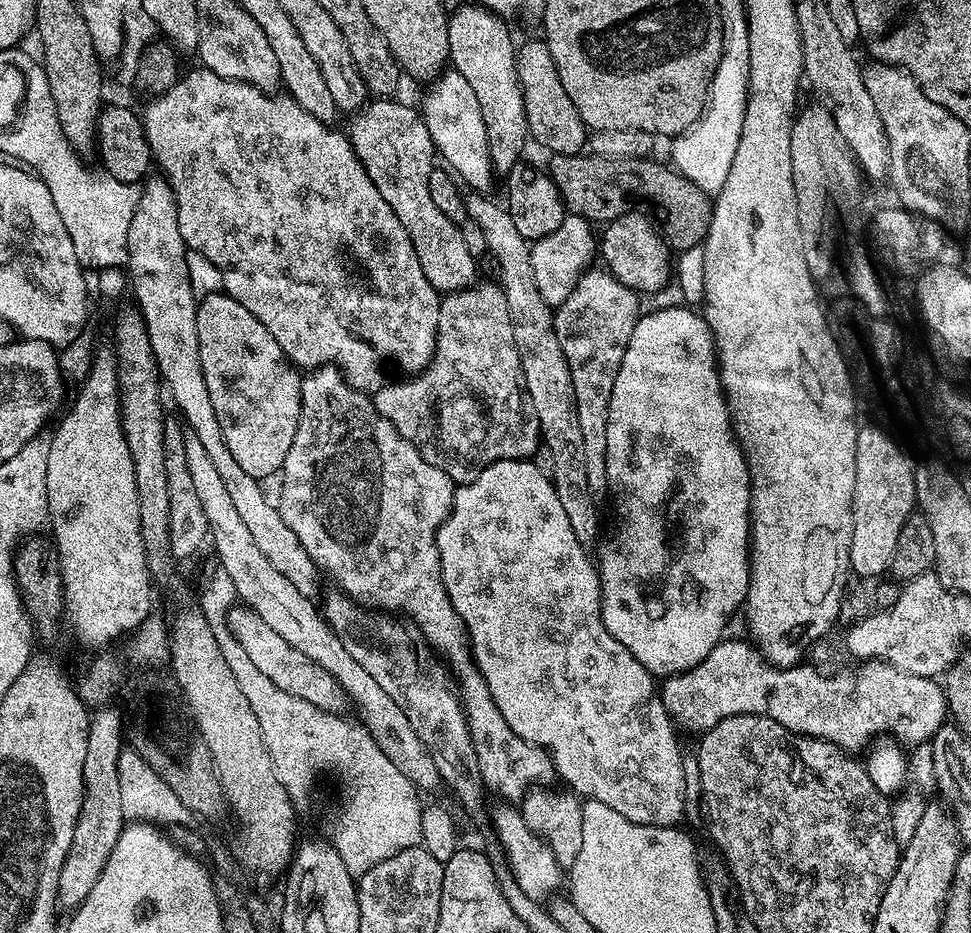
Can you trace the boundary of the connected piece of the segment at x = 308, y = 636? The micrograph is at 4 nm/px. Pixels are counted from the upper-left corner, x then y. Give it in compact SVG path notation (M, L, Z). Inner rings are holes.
M193 434L185 435L186 442L186 466L190 466L190 478L194 481L194 490L198 493L198 498L202 498L202 510L206 510L206 522L210 526L210 544L216 547L216 552L220 555L219 567L234 582L234 590L238 597L239 603L243 607L254 610L270 630L275 630L281 638L286 638L294 650L302 650L306 658L318 662L322 670L342 686L345 697L349 701L356 703L356 708L364 712L362 723L364 729L378 742L378 750L410 778L410 782L417 786L423 784L441 783L441 778L436 773L434 758L426 750L426 746L414 734L414 726L410 726L410 718L374 682L373 676L365 670L364 667L351 656L350 650L342 646L342 640L338 634L334 634L328 621L324 619L323 611L316 608L313 597L302 594L295 588L290 581L284 577L279 570L270 563L270 558L258 550L258 545L254 543L254 538L250 534L249 528L242 522L242 517L237 513L234 502L227 492L222 478L218 475L218 470L214 462L210 462L210 457L206 454L202 442Z

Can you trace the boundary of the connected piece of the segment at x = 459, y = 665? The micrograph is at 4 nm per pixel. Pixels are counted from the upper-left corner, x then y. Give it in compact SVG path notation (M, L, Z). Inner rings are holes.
M335 366L313 368L301 379L301 416L298 418L298 430L294 430L294 442L290 442L290 454L286 454L284 459L284 481L280 484L278 499L282 522L298 534L298 542L302 542L316 567L325 573L328 571L340 583L337 584L339 591L373 610L381 608L389 614L407 614L410 617L411 623L420 629L423 643L443 659L458 685L485 789L489 793L497 792L501 801L519 802L534 786L551 785L557 779L556 770L551 756L543 748L526 742L514 734L510 726L506 726L502 710L494 706L486 678L482 678L472 660L468 631L446 594L436 532L452 511L452 479L438 470L438 466L430 466L420 451L406 442L406 438L402 438L386 418L375 414L336 416L340 408L371 409L373 404L373 397L351 388Z

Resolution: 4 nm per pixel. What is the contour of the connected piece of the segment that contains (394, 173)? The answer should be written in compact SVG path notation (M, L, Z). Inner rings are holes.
M376 98L365 104L349 119L352 121L346 127L346 135L366 174L370 174L370 182L378 186L378 194L386 198L390 210L398 214L398 222L402 222L406 234L410 234L410 242L414 246L414 254L418 254L418 263L422 265L422 274L426 274L426 282L430 282L430 286L441 294L457 292L477 279L478 260L470 254L470 250L466 250L466 241L460 233L461 225L450 222L450 218L446 218L446 214L442 214L442 210L438 210L438 206L434 206L434 201L430 198L428 179L434 166L434 149L430 130L426 130L423 116L413 105L411 108L408 104L399 104L397 100Z

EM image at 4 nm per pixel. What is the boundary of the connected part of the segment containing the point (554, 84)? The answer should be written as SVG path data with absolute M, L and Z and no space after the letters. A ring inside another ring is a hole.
M543 38L528 40L516 49L516 73L522 90L522 98L526 106L526 122L528 134L533 141L537 140L549 153L558 156L575 156L586 148L586 129L578 110L574 110L574 102L570 102L570 94L562 90L562 78L558 78L558 66L554 66L554 58L550 54L550 46Z

